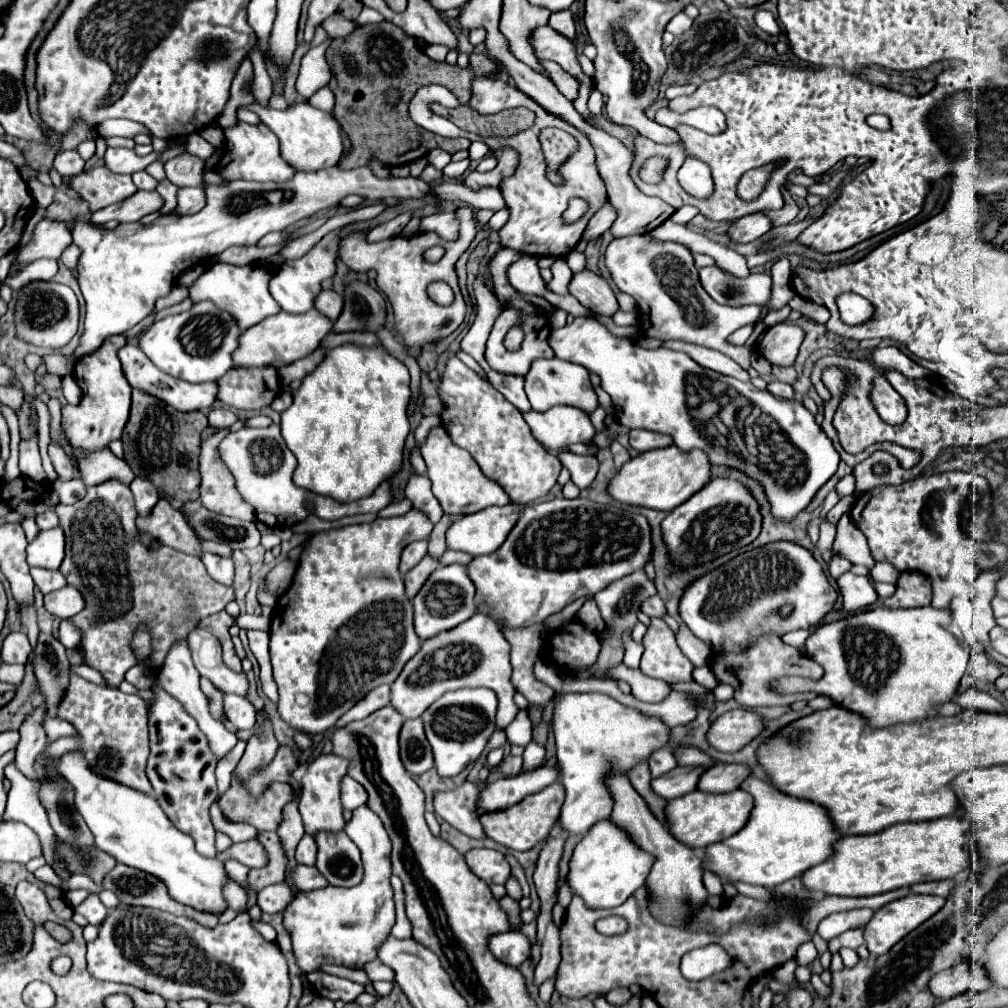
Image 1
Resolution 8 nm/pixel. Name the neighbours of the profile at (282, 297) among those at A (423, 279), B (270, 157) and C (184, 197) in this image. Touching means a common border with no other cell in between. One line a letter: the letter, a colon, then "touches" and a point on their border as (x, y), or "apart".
A: touches (338, 245)
B: apart
C: apart

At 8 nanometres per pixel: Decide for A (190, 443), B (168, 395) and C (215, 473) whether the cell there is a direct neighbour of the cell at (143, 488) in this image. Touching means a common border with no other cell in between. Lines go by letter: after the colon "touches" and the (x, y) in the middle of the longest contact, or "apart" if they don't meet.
A: touches (151, 483)
B: apart
C: apart

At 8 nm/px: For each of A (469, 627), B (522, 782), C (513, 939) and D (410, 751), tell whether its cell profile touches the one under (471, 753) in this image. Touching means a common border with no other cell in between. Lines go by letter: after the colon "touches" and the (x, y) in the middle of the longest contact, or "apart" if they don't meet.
A: touches (470, 687)
B: apart
C: apart
D: touches (428, 742)

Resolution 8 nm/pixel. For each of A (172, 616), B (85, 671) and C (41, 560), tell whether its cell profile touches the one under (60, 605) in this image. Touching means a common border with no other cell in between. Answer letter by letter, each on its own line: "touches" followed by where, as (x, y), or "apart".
A: touches (80, 596)
B: apart
C: apart

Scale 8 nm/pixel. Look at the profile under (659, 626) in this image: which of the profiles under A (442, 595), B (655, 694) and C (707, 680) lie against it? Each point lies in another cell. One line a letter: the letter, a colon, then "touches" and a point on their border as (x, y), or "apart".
A: apart
B: touches (654, 677)
C: touches (692, 673)

